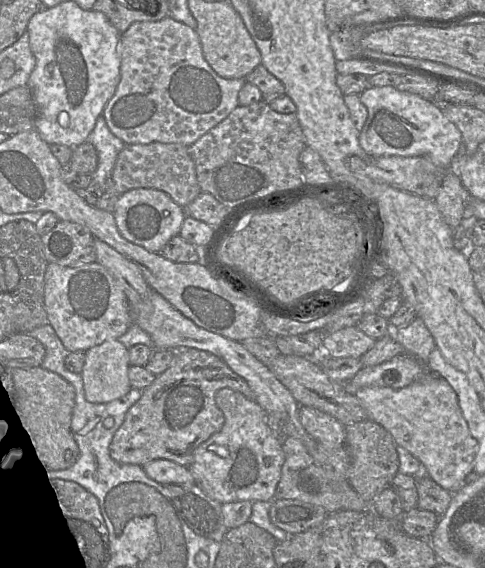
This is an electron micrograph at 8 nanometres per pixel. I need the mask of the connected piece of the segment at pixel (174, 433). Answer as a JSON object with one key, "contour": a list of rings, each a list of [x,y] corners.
{"contour":[[[194,348],[180,349],[173,354],[170,367],[142,390],[141,397],[126,412],[122,424],[114,433],[109,445],[109,454],[115,462],[143,467],[151,461],[164,459],[188,467],[193,460],[196,448],[219,432],[224,425],[224,415],[215,403],[217,391],[230,388],[250,400],[255,400],[247,382],[216,355]]]}

